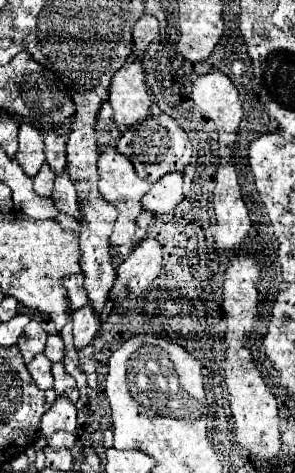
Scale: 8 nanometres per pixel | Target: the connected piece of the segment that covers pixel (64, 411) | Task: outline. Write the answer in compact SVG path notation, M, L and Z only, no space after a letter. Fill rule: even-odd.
M57 397L51 409L41 417L41 435L51 437L55 431L77 431L77 409L67 397Z

